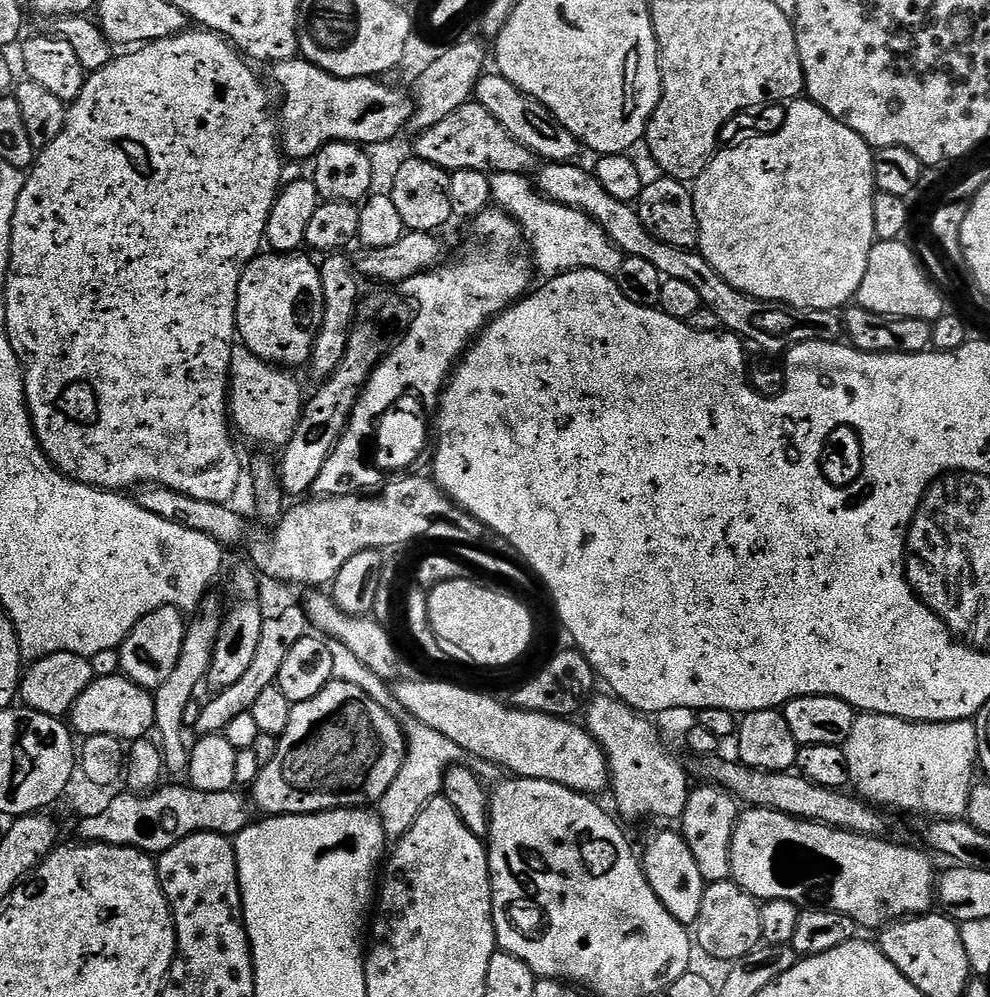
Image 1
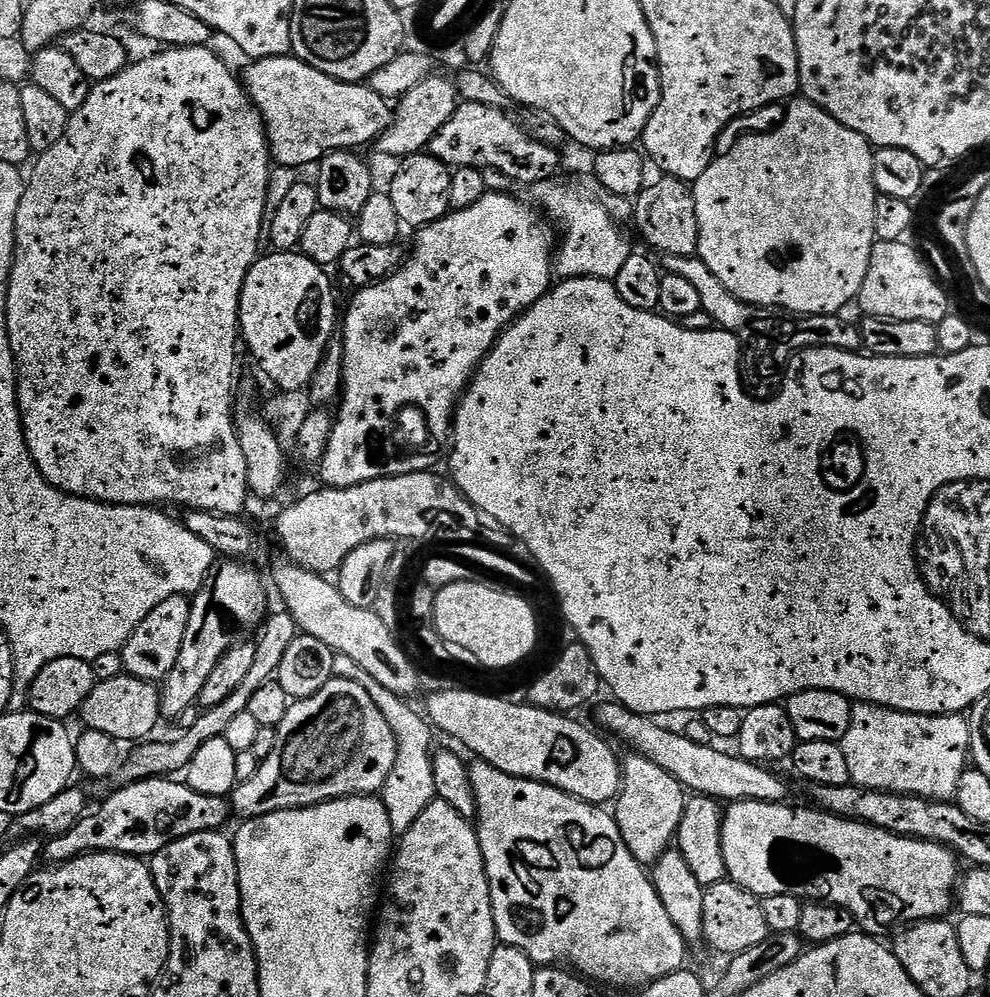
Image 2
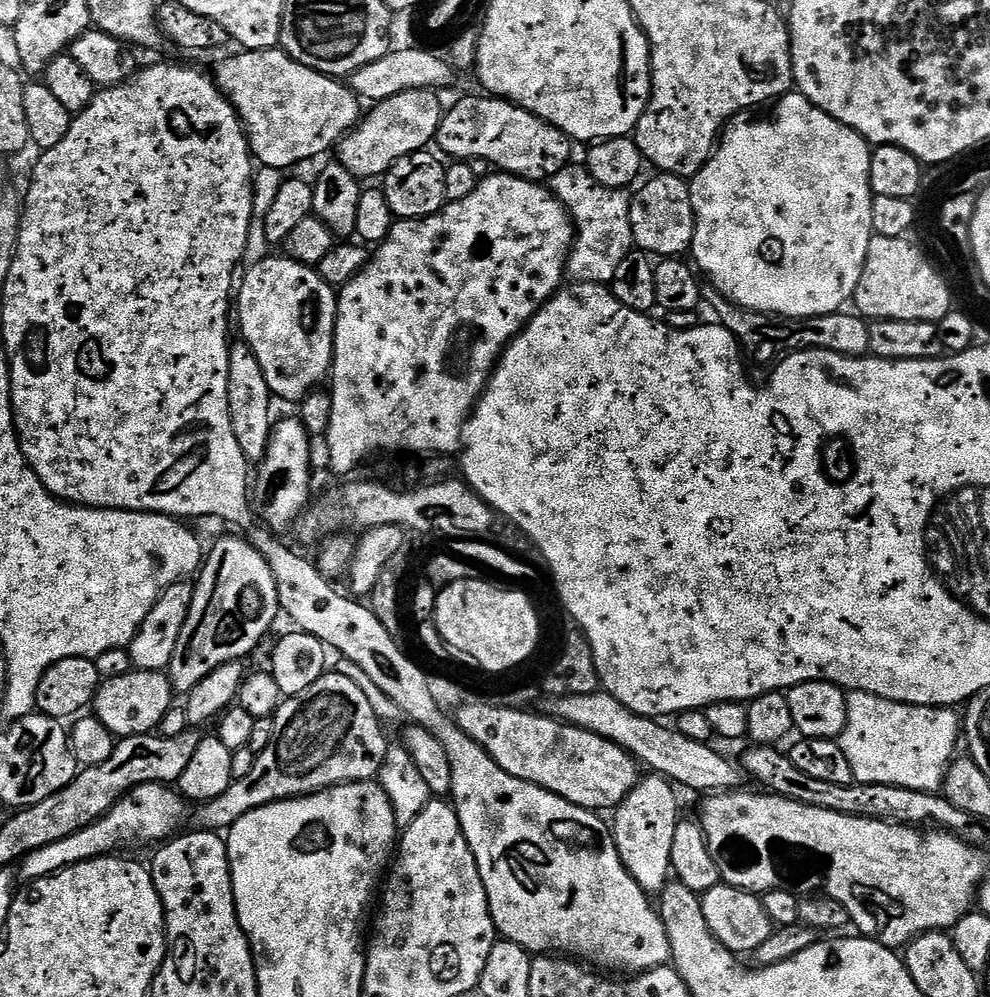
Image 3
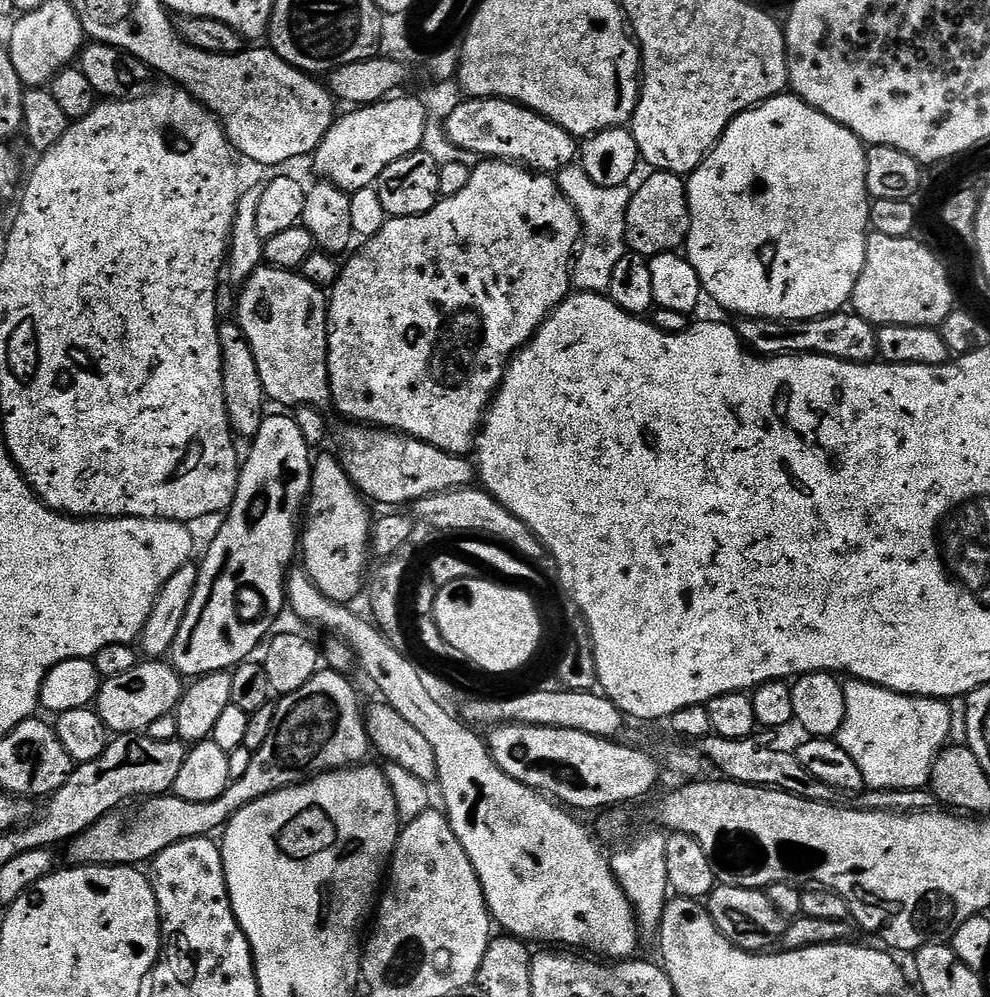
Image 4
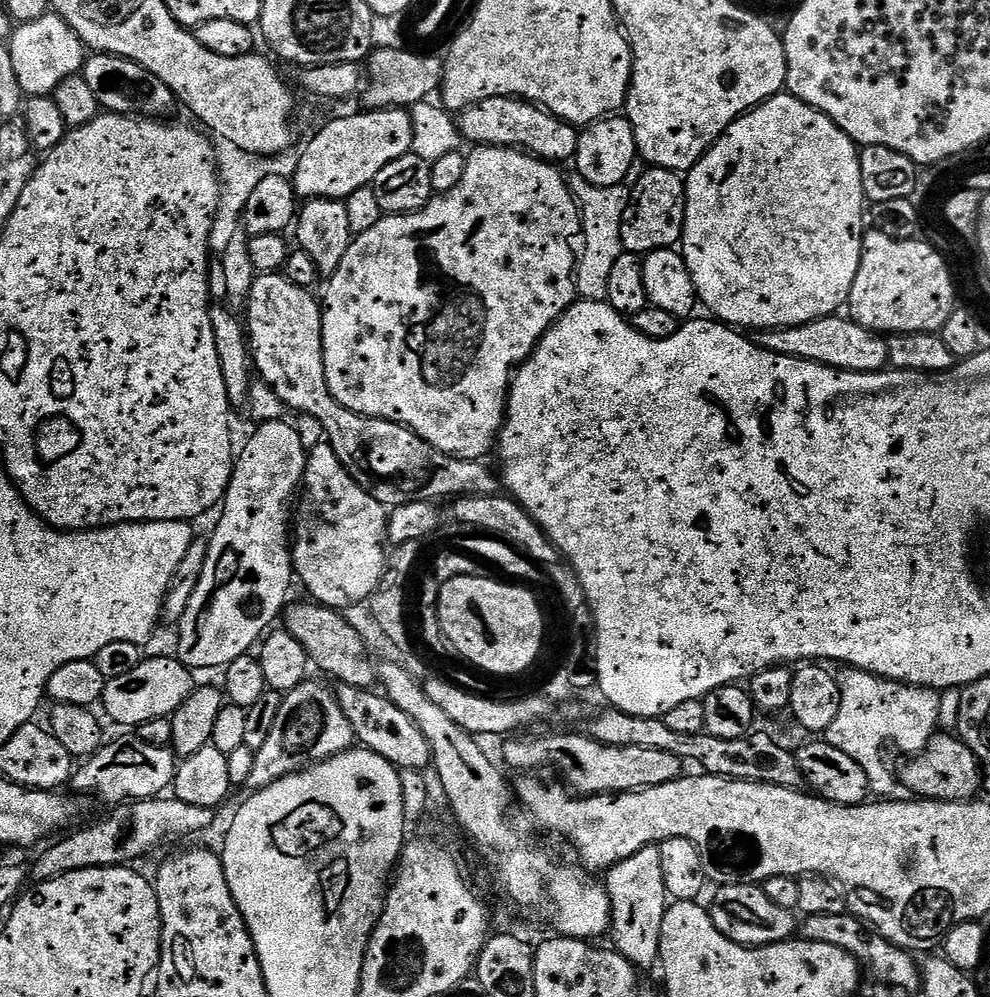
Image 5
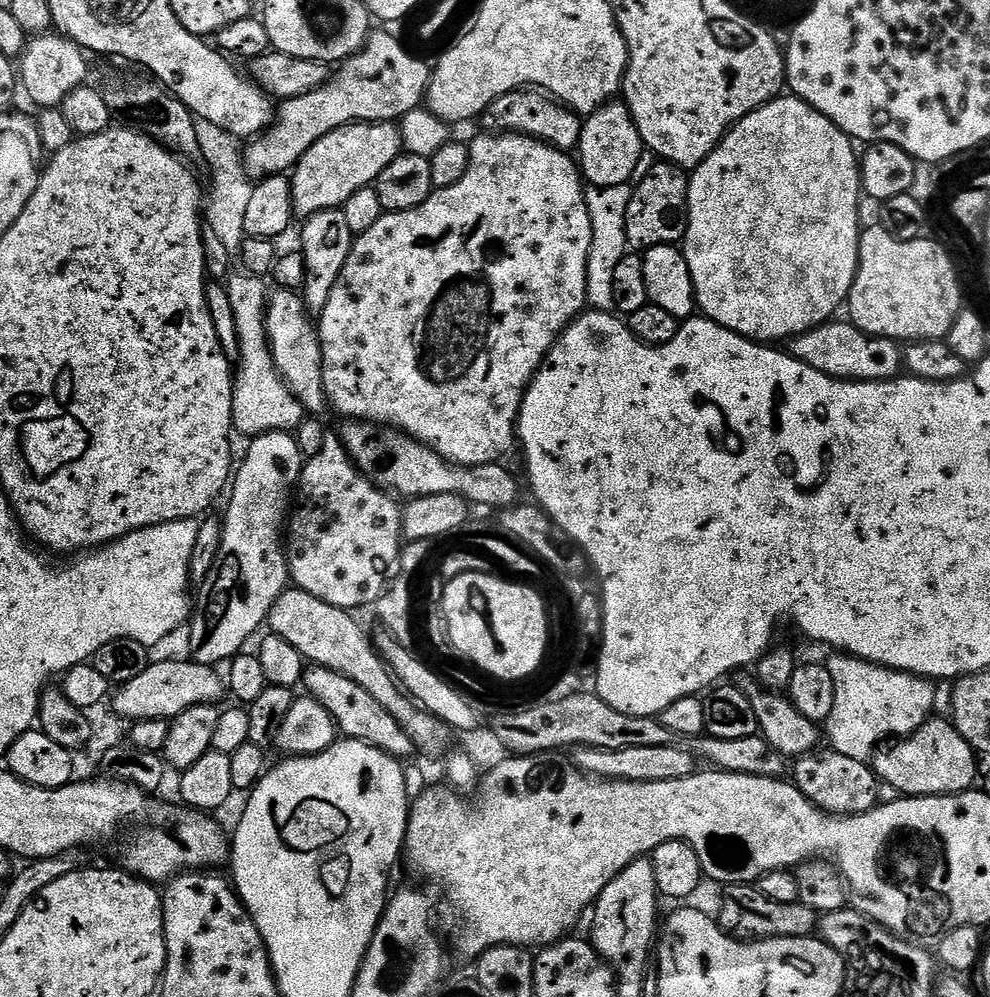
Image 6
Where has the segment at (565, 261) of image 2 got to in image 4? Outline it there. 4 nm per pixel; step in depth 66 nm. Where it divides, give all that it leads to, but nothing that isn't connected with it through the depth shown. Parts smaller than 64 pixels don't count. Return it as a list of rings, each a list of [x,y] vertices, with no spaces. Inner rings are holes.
[[[580,163],[566,166],[558,173],[558,183],[562,194],[580,216],[582,247],[572,266],[572,283],[575,291],[607,293],[614,266],[628,251],[626,242],[626,210],[630,206],[633,189],[628,184],[622,186],[598,186],[590,179]]]

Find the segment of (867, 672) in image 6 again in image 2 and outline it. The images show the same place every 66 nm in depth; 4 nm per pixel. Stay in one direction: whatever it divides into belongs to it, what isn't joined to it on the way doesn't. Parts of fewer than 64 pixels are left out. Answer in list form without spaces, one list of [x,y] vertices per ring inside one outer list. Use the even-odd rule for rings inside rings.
[[[853,703],[850,714],[850,730],[838,742],[842,754],[846,754],[846,766],[850,766],[850,778],[853,784],[897,792],[907,796],[921,796],[927,800],[951,801],[958,790],[958,778],[970,764],[972,746],[972,726],[963,715],[927,716],[899,712],[893,708],[883,708],[877,704]]]

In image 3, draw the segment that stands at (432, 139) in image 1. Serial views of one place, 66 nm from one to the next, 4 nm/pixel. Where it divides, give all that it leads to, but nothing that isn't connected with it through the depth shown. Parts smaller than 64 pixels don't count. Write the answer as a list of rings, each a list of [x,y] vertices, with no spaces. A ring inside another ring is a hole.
[[[480,94],[480,97],[468,96],[465,100],[458,101],[449,112],[447,109],[440,117],[434,144],[445,157],[452,156],[448,158],[453,161],[469,162],[472,159],[482,159],[493,169],[510,172],[523,180],[537,182],[550,182],[554,174],[558,174],[558,170],[562,170],[574,160],[572,156],[574,144],[565,132],[538,118],[530,110],[519,108],[511,100],[502,100],[499,96],[491,94]]]

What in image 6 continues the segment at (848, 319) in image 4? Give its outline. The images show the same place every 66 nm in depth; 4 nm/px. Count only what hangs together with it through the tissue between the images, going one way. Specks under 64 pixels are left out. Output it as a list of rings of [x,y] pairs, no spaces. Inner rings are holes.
[[[851,322],[836,323],[820,324],[800,336],[793,336],[786,344],[788,355],[836,380],[891,380],[901,371],[902,348],[897,341],[866,334]]]

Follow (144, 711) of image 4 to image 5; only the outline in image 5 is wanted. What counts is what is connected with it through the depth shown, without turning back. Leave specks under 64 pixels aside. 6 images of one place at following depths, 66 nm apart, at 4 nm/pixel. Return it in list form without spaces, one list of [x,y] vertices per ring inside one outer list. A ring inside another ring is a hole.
[[[175,655],[152,656],[141,659],[140,665],[122,678],[107,681],[104,686],[102,709],[124,730],[139,729],[141,724],[157,718],[171,718],[194,689],[193,669],[187,668]]]

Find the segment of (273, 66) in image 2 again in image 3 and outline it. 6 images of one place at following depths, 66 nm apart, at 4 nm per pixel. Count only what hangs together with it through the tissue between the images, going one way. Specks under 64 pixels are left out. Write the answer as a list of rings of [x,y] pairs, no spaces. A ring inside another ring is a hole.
[[[279,47],[237,53],[217,66],[214,79],[240,115],[248,146],[263,167],[289,170],[304,158],[331,153],[360,123],[362,102],[337,77],[299,64]]]

